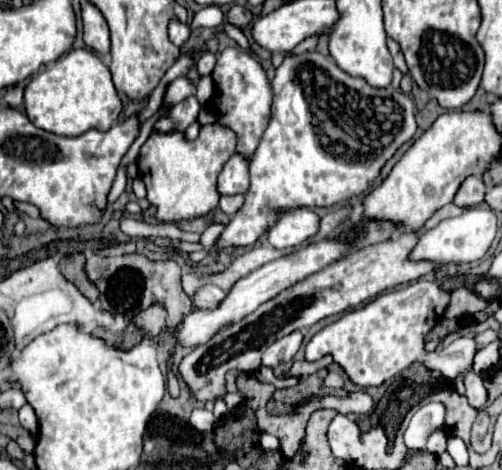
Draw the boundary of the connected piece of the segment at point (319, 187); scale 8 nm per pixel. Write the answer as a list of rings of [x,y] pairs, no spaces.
[[[319,51],[287,55],[273,77],[273,117],[265,129],[255,157],[249,165],[251,187],[245,193],[243,207],[219,235],[219,247],[249,247],[281,217],[279,211],[293,207],[331,207],[353,195],[359,195],[379,175],[391,155],[413,137],[415,103],[409,95],[393,89],[375,89],[365,79],[351,77],[337,67],[331,57]]]

